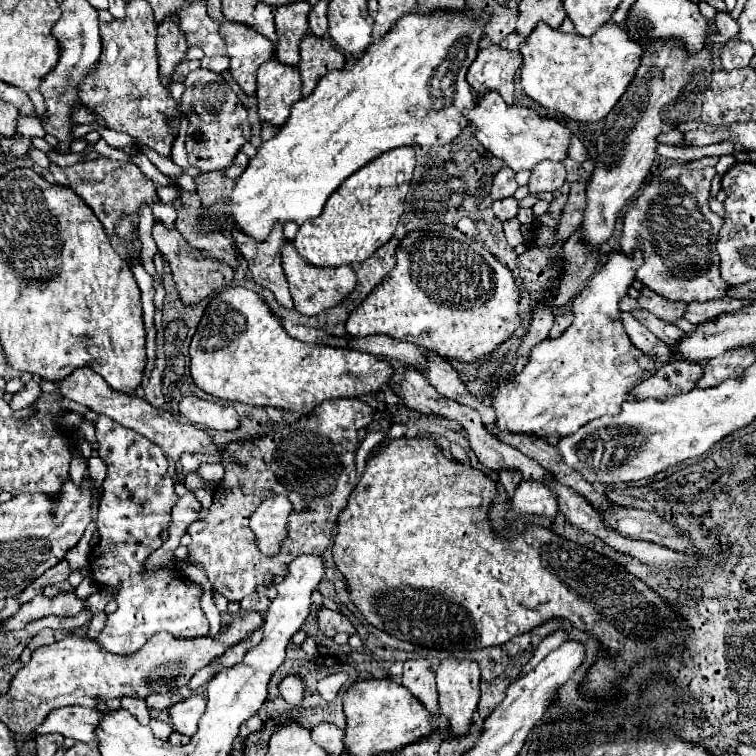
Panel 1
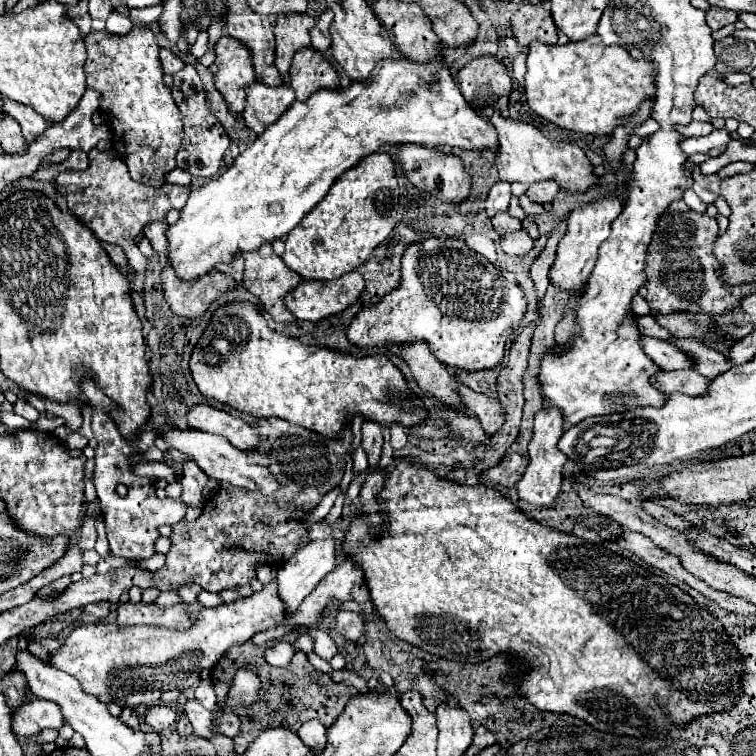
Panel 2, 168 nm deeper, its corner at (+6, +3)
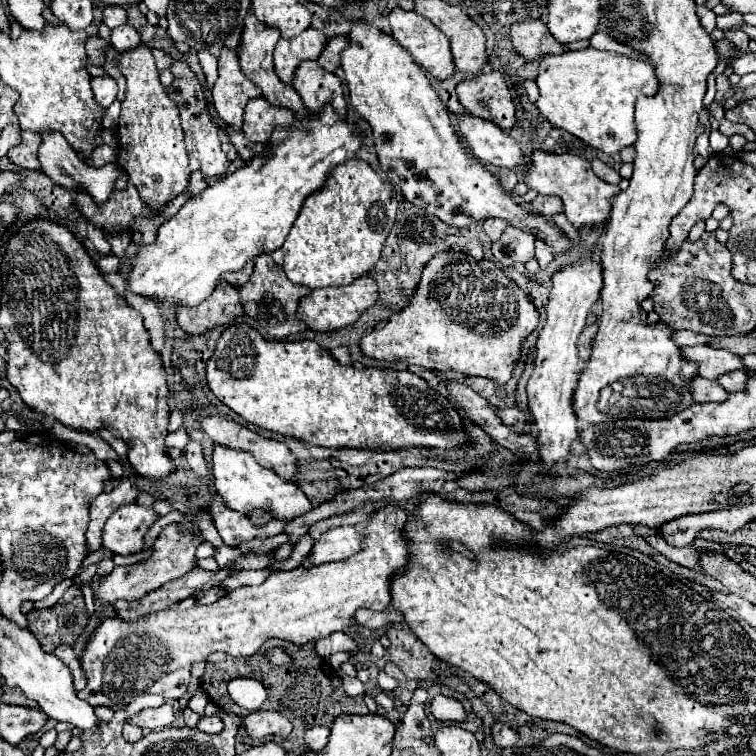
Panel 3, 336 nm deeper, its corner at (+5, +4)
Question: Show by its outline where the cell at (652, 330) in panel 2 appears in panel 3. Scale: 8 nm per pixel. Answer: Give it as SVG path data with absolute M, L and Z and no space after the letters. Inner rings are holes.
M676 331L672 339L678 345L702 345L702 343L710 341L708 335L698 335L698 333L692 333L692 331Z

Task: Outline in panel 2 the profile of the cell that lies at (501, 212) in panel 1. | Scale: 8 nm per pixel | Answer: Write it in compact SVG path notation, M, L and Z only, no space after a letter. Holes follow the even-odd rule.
M497 212L491 222L499 234L503 234L507 230L519 230L521 228L521 222L517 218L513 218L509 212Z

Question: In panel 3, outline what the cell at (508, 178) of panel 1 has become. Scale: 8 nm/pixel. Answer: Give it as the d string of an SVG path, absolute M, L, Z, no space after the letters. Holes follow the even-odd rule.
M488 219L488 221L482 223L482 227L484 227L486 235L490 237L490 241L496 243L502 237L502 231L508 227L508 223L506 221L498 221L498 219Z

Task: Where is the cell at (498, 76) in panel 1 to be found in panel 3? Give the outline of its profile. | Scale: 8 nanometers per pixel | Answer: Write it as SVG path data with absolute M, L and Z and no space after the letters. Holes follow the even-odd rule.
M486 71L478 77L464 79L456 87L458 101L468 115L486 119L510 131L516 123L510 89L498 71Z

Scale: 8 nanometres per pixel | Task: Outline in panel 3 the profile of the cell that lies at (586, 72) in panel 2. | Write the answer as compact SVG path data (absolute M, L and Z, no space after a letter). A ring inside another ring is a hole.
M594 47L566 51L562 55L544 55L536 83L540 87L540 99L536 103L540 113L554 127L576 135L604 155L614 155L636 141L636 97L658 91L658 79L650 63Z

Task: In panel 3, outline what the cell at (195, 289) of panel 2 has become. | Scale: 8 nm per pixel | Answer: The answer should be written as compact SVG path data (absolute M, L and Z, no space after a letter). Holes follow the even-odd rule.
M218 283L214 293L198 307L178 307L176 317L188 335L204 335L214 327L234 325L244 315L240 295L230 283Z

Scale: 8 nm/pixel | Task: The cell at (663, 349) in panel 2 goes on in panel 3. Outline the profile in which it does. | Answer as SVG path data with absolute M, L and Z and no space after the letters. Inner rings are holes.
M696 345L696 347L684 347L682 355L686 355L688 361L698 363L698 373L706 379L718 379L724 373L742 369L748 377L754 375L752 371L748 371L748 367L744 365L742 357L724 351L724 349L714 349L710 345Z

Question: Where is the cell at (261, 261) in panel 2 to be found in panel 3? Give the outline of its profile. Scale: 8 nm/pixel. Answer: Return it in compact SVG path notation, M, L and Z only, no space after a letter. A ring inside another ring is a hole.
M260 255L256 261L254 261L254 273L252 277L248 279L246 285L240 287L240 299L242 299L242 307L244 307L244 313L248 317L252 317L256 329L260 331L260 335L266 339L266 341L284 341L288 339L290 335L296 335L296 333L302 333L308 329L306 323L302 323L298 317L296 317L296 307L298 307L298 301L302 297L306 297L310 293L310 287L304 287L304 285L294 285L286 279L284 275L284 269L278 267L270 255Z

